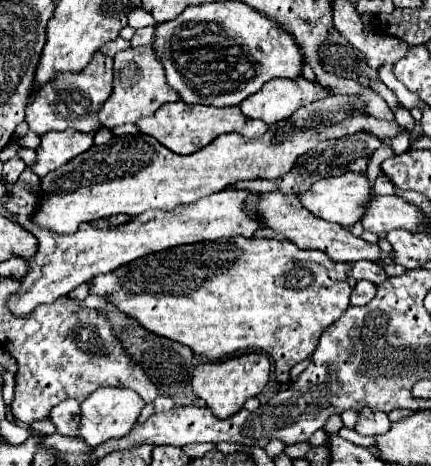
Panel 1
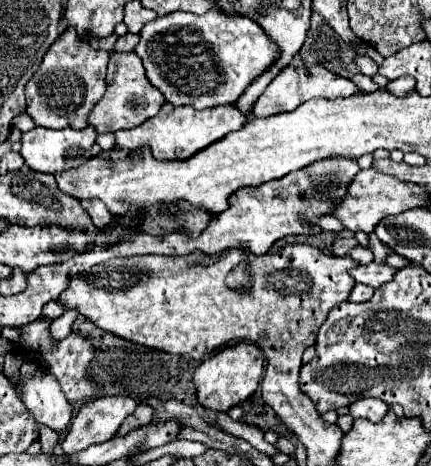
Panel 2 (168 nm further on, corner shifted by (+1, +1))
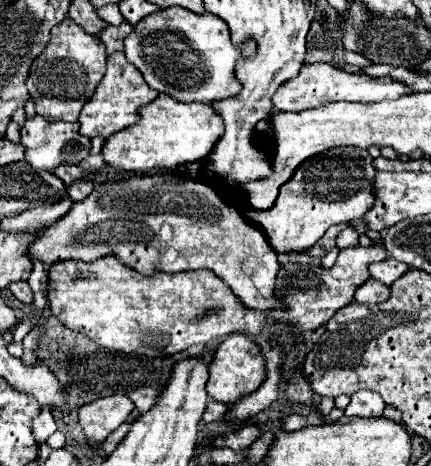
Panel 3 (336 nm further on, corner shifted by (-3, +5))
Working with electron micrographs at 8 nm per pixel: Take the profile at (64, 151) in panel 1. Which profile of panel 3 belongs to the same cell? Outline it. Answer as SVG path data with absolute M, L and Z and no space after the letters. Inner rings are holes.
M40 115L26 119L22 127L22 145L26 147L26 161L34 169L56 169L56 165L76 165L90 155L90 139L80 135L78 123L46 121Z

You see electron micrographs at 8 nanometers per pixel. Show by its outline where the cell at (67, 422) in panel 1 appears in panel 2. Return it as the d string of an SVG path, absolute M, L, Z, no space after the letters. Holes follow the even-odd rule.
M36 371L36 375L24 383L22 401L38 423L58 433L70 425L72 407L68 405L58 381L54 381L50 373Z

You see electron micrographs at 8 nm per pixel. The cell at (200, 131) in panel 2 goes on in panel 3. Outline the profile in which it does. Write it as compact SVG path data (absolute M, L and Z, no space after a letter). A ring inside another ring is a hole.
M156 97L138 111L138 123L108 137L102 145L104 163L124 171L152 171L152 169L176 169L186 163L202 161L216 137L220 135L220 117L212 113L208 103L180 103L172 97Z

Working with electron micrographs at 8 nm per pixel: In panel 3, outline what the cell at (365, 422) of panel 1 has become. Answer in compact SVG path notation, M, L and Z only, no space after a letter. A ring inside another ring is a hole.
M356 391L350 397L350 405L344 409L346 417L382 417L386 403L380 393Z

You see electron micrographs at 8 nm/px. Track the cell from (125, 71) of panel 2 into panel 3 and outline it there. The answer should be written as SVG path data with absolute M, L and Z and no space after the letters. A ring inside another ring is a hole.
M112 53L108 57L106 75L98 83L92 99L80 111L80 117L78 117L80 133L90 139L92 137L106 139L106 137L118 133L120 129L134 125L138 121L138 109L142 105L154 101L154 97L156 97L156 93L152 93L152 89L148 89L144 77L140 77L140 71L132 69L132 65L128 65L124 53Z

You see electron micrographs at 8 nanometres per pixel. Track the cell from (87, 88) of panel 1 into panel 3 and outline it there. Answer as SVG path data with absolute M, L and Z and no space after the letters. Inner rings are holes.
M72 19L60 21L50 31L50 41L46 49L32 61L26 87L30 99L36 105L36 113L40 113L48 121L78 121L80 109L92 97L96 85L106 73L106 49L80 29Z

